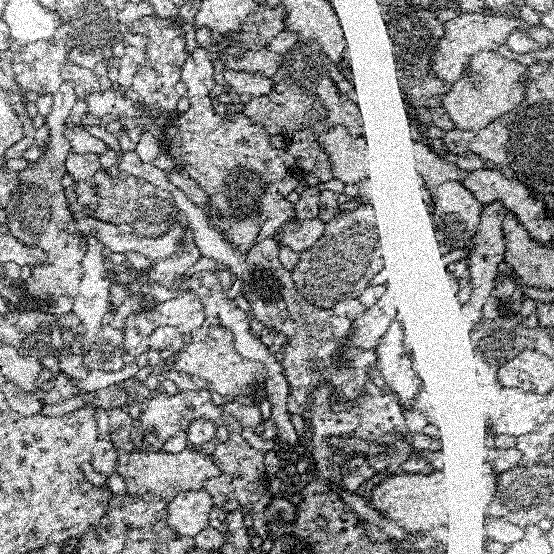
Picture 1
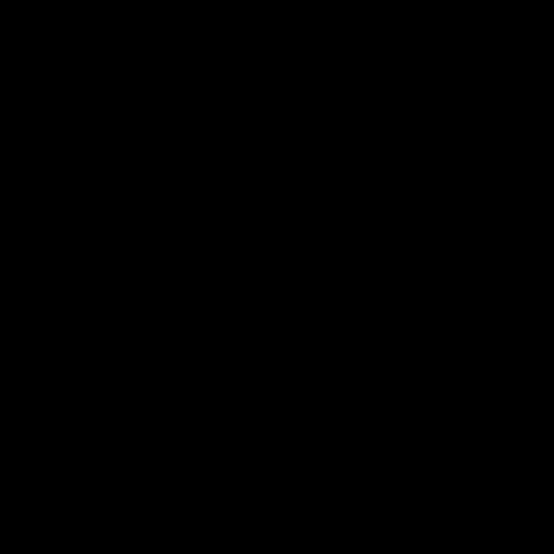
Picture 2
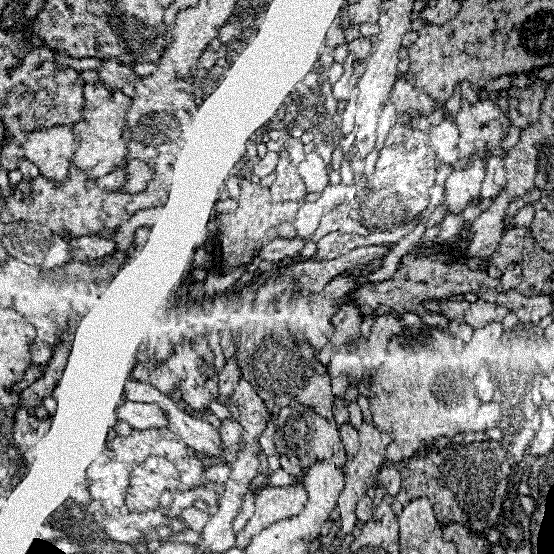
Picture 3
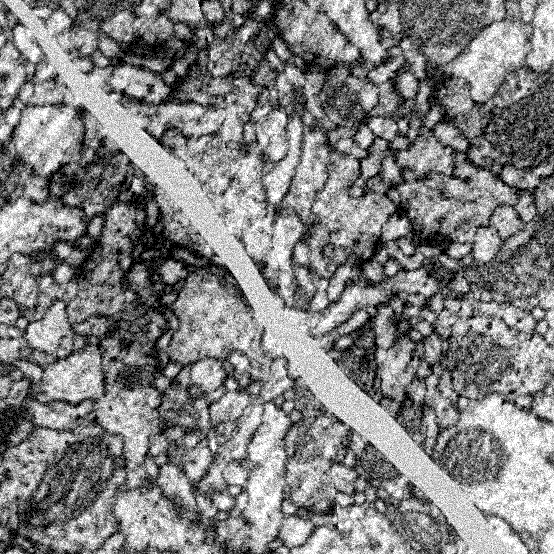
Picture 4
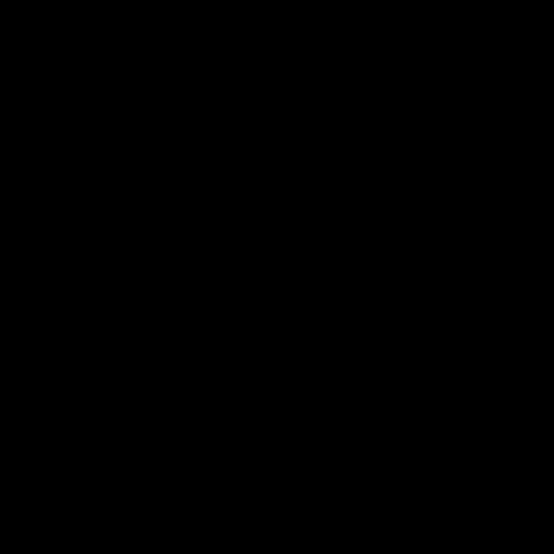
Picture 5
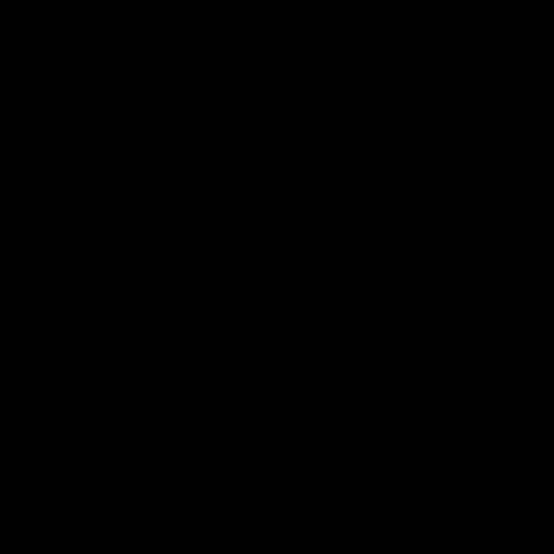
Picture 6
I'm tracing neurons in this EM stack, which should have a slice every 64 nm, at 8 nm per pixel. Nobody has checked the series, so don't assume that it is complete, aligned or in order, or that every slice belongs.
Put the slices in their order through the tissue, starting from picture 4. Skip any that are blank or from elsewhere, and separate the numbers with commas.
4, 3, 1

